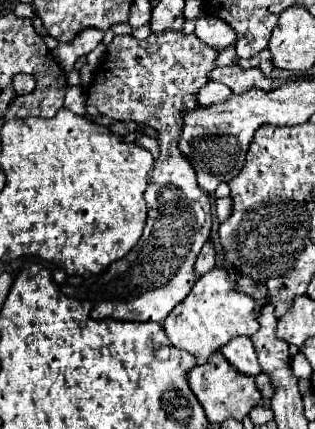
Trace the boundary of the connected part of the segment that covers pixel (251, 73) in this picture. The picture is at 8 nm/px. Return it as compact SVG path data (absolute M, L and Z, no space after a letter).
M229 64L229 66L223 66L223 68L215 68L215 70L211 70L209 78L211 78L211 80L217 80L217 82L223 82L223 84L229 86L235 94L243 94L245 90L251 90L251 88L273 90L273 78L263 76L263 74L261 74L259 70L255 70L255 68L243 70L243 68L239 68L237 64Z

